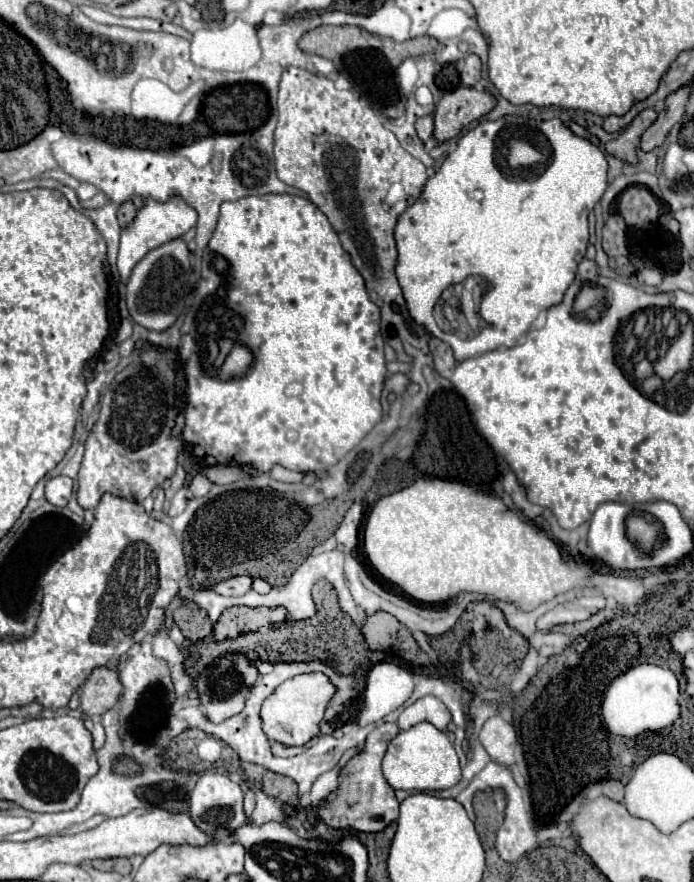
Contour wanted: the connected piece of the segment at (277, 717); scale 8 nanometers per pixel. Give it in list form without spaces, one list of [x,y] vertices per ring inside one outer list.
[[[313,671],[313,673],[301,673],[295,675],[287,681],[283,681],[263,703],[261,707],[261,721],[263,721],[263,731],[269,739],[281,743],[281,745],[305,745],[307,741],[311,741],[313,737],[321,735],[321,721],[323,721],[323,713],[329,705],[329,701],[335,697],[337,687],[331,683],[331,679],[321,673],[321,671]]]

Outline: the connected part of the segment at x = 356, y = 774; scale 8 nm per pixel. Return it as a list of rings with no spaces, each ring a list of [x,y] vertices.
[[[383,723],[375,727],[365,747],[359,755],[355,755],[341,771],[341,785],[335,793],[329,795],[329,799],[319,807],[319,817],[329,827],[335,829],[351,829],[351,831],[381,831],[399,815],[399,801],[395,799],[393,789],[389,787],[387,779],[381,771],[381,761],[387,751],[389,741],[399,733],[397,723]]]

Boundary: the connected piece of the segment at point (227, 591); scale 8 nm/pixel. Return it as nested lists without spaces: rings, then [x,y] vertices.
[[[231,577],[227,581],[221,581],[213,587],[213,591],[221,593],[221,595],[245,595],[247,591],[251,591],[253,585],[253,577]]]

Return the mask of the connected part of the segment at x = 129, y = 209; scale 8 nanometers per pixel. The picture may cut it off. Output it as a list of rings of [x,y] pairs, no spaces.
[[[123,203],[123,205],[117,209],[117,219],[119,219],[121,227],[125,227],[125,225],[129,225],[129,223],[133,221],[135,211],[137,211],[137,209],[135,209],[133,203]]]

